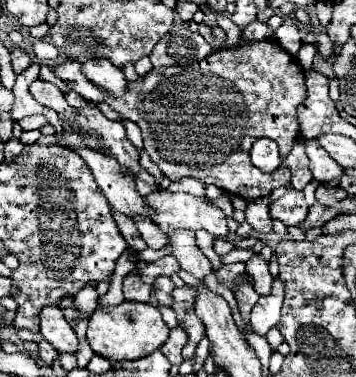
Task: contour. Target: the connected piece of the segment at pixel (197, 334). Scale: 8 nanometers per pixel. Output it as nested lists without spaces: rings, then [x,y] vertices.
[[[181,287],[181,289],[175,289],[171,293],[171,297],[173,297],[171,309],[177,315],[179,327],[183,327],[185,333],[189,335],[189,339],[187,339],[187,343],[185,343],[181,353],[183,353],[183,359],[191,359],[195,355],[195,347],[205,337],[205,325],[195,315],[197,291],[195,291],[195,287]]]

